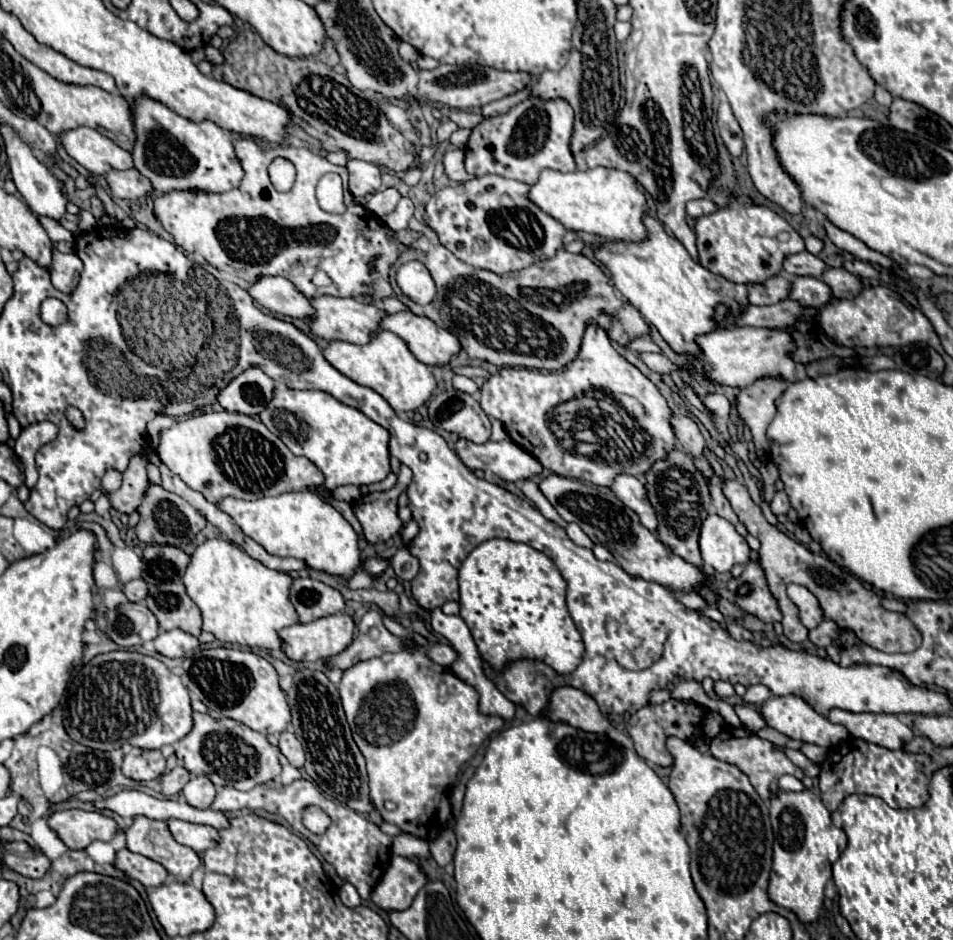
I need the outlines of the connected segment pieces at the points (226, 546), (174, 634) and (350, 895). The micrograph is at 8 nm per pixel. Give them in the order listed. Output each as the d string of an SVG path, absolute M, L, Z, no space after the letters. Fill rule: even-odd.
M221 537L205 539L195 547L181 581L187 589L187 595L201 611L201 629L213 633L223 643L279 649L281 641L277 631L297 623L295 609L289 601L291 577L265 567L249 557L241 547Z
M161 631L157 635L157 639L153 641L157 653L165 655L165 657L185 657L189 651L199 647L199 641L193 635L187 635L185 631Z
M345 883L345 885L339 889L339 897L341 897L341 901L343 901L347 907L357 907L357 905L361 905L361 897L359 897L357 889L355 889L351 883Z

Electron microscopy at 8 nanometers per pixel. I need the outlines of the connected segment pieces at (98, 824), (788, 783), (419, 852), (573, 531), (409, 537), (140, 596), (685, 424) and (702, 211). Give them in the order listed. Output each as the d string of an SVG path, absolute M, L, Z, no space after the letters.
M83 809L55 811L47 819L47 823L69 849L77 851L85 849L93 841L111 841L119 831L115 819L99 811L83 811Z
M783 775L778 781L782 791L802 791L805 789L802 782L791 775Z
M397 835L393 837L393 845L391 845L391 853L393 855L401 855L401 857L409 857L409 859L429 859L431 851L427 841L413 837L413 835Z
M569 523L569 525L567 525L567 535L569 535L569 539L571 539L573 543L577 543L577 545L581 545L581 547L589 547L589 549L593 549L593 541L581 531L579 525Z
M412 519L403 527L403 533L401 533L401 539L403 539L403 547L409 547L409 543L417 537L419 533L419 526L415 523L415 520Z
M133 579L133 581L125 583L125 585L121 587L121 591L125 593L125 597L127 597L129 601L141 603L141 601L145 599L145 595L147 595L147 583L145 583L143 579Z
M673 413L671 415L671 427L675 431L675 439L677 439L677 445L683 447L683 451L691 453L699 471L703 471L705 477L713 475L709 463L703 459L703 447L705 447L705 439L697 427L697 423L687 417L687 415L679 415L679 413Z
M695 199L695 201L689 201L687 203L687 215L689 217L699 217L699 215L707 215L711 211L715 211L715 203L709 201L709 199Z

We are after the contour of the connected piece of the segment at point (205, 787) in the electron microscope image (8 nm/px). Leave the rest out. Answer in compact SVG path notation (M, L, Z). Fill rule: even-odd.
M199 775L199 777L191 777L191 781L183 787L181 795L195 809L209 809L217 791L215 791L215 785L207 777Z

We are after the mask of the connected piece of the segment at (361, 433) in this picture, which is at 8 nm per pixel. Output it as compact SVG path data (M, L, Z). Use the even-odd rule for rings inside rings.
M279 383L273 391L273 399L259 413L259 419L295 455L307 457L323 473L327 491L333 491L335 487L341 487L341 485L361 487L361 485L379 483L391 471L391 467L389 467L389 447L387 447L389 433L381 425L377 425L375 421L365 417L359 409L337 401L333 395L329 395L325 391L295 391L295 389L287 389L285 385Z

